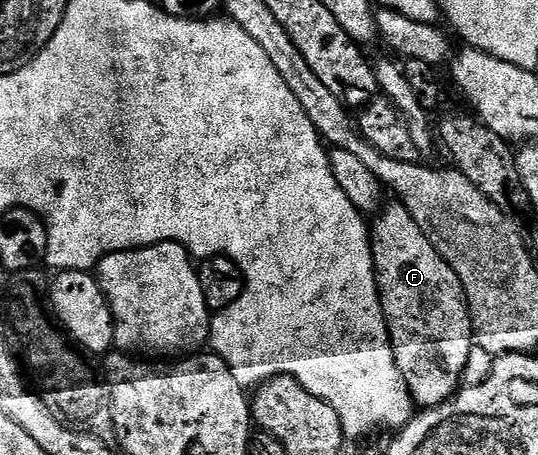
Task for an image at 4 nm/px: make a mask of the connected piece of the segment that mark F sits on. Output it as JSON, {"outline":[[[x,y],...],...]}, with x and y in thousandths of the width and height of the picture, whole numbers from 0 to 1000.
{"outline":[[[719,451],[691,488],[703,648],[736,804],[758,844],[771,895],[812,897],[835,884],[861,846],[874,771],[885,758],[881,714],[855,607],[803,545],[803,527],[781,510],[781,492],[766,484],[758,457],[730,451]]]}

